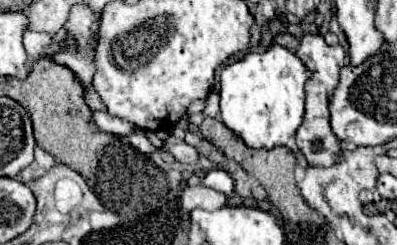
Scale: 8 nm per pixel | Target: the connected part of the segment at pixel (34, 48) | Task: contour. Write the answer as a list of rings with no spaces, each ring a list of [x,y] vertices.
[[[25,31],[23,33],[23,47],[31,61],[37,61],[43,53],[55,53],[57,45],[51,41],[49,33],[35,33],[35,31]]]

